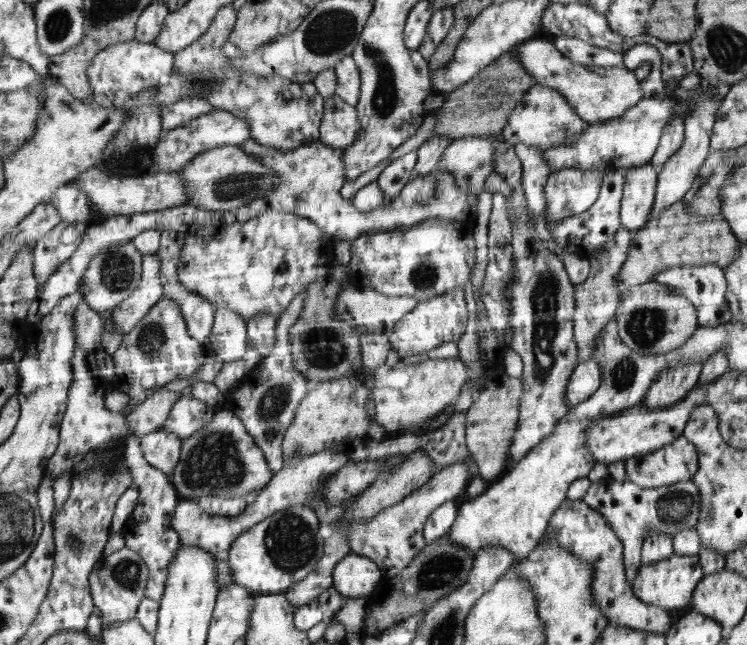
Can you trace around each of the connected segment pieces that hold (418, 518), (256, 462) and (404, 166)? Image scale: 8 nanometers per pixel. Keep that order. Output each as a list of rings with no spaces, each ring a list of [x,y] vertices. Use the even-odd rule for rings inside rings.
[[[465,462],[445,464],[428,483],[405,496],[400,503],[385,508],[376,518],[369,521],[354,521],[344,527],[343,530],[349,533],[349,547],[352,548],[352,552],[375,561],[380,566],[384,578],[396,576],[429,544],[423,537],[423,530],[430,513],[464,492],[469,483],[470,473],[471,470]]]
[[[217,410],[212,421],[192,437],[182,440],[182,451],[170,480],[183,499],[199,500],[202,496],[244,496],[263,488],[273,478],[264,450],[245,429],[236,413]]]
[[[414,149],[386,166],[377,180],[382,192],[387,196],[396,197],[404,185],[415,176],[416,161],[417,150]]]

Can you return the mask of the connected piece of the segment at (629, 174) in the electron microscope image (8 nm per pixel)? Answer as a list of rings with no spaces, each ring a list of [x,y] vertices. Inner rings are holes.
[[[646,162],[624,168],[619,217],[621,226],[632,234],[648,224],[656,200],[658,168]]]

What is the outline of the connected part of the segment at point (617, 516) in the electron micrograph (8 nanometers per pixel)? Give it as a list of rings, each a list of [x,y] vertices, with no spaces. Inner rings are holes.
[[[627,478],[603,479],[591,483],[582,499],[589,504],[590,508],[597,509],[620,537],[624,545],[625,571],[630,587],[637,579],[639,568],[643,564],[641,550],[645,544],[647,532],[659,530],[673,537],[684,529],[695,528],[701,516],[701,490],[694,481],[677,482],[658,488],[642,488]]]

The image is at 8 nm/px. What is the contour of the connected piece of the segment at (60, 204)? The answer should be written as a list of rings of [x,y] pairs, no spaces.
[[[62,185],[53,192],[50,200],[57,208],[61,222],[89,222],[92,206],[88,205],[87,194],[74,185]]]

